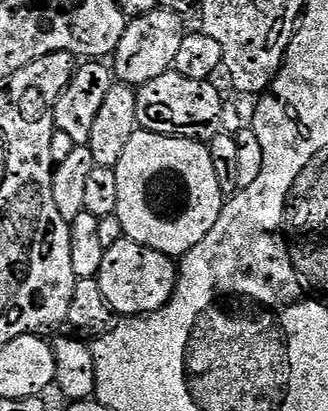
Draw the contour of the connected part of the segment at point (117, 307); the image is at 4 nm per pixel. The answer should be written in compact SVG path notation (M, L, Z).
M119 239L104 250L102 267L98 278L102 295L112 308L113 314L124 319L147 317L157 313L174 295L178 265L173 258L166 256L127 239Z

